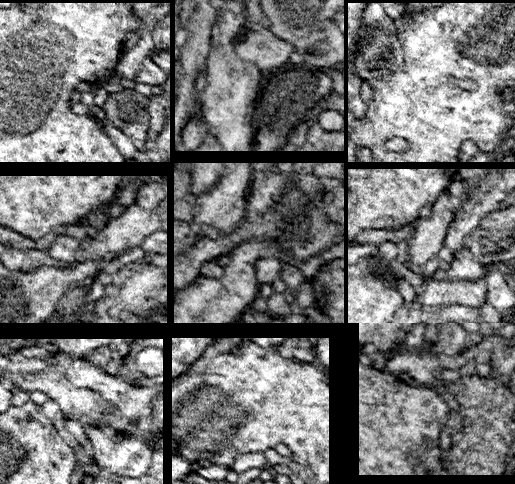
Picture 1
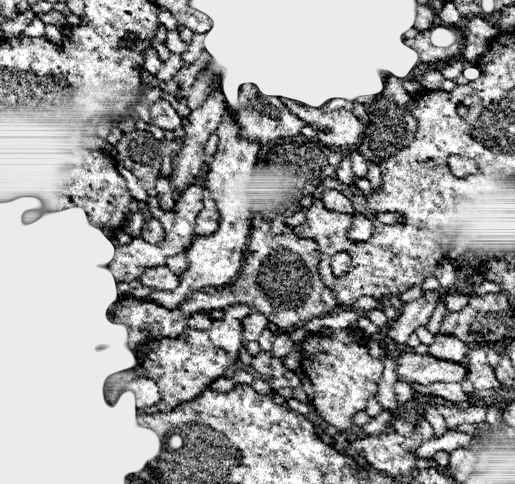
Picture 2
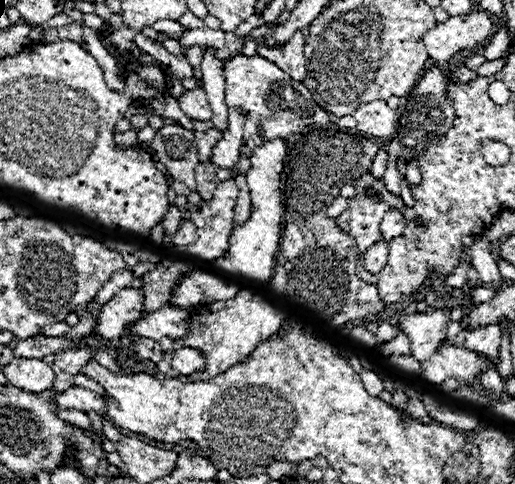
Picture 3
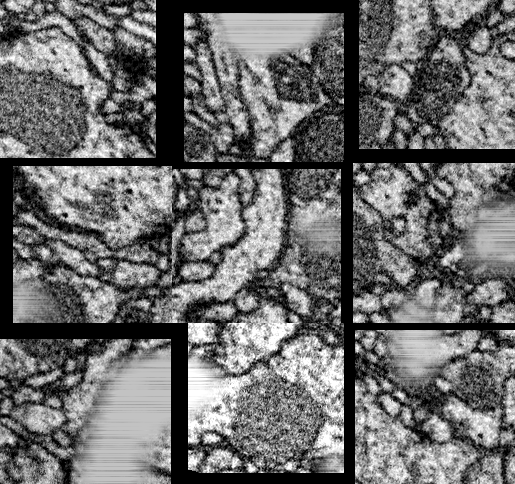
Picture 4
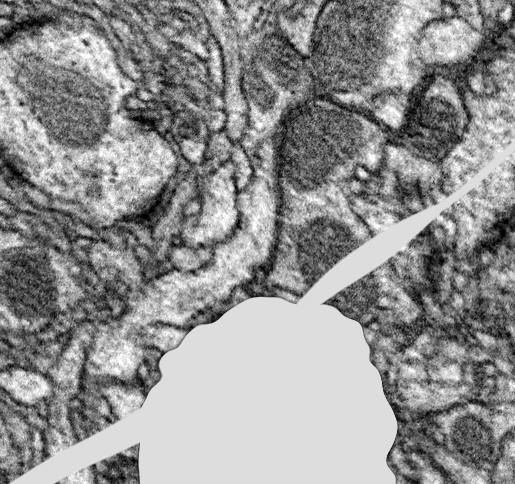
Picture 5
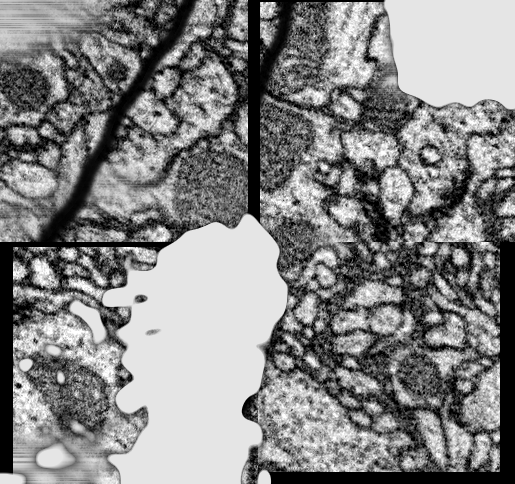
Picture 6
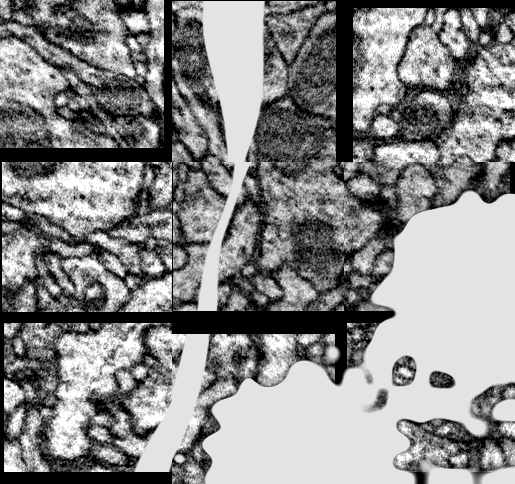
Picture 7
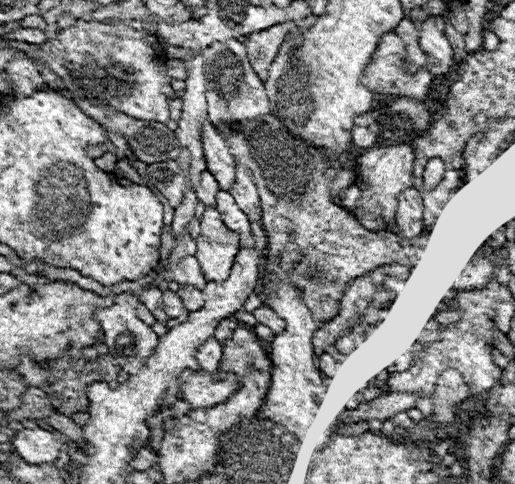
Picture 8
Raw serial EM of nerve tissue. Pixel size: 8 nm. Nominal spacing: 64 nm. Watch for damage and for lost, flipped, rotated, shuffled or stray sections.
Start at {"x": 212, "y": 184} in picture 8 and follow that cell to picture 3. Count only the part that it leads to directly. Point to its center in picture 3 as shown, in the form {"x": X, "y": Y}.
{"x": 209, "y": 177}

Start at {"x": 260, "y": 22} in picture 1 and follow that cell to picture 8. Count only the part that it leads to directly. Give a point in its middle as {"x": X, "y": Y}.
{"x": 264, "y": 46}

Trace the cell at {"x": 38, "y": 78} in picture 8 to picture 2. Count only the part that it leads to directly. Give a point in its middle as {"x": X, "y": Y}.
{"x": 2, "y": 0}

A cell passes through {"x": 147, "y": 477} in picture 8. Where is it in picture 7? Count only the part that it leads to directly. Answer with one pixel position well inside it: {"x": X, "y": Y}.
{"x": 100, "y": 434}

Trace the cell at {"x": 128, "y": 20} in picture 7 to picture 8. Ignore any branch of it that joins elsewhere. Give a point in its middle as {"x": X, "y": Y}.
{"x": 177, "y": 70}

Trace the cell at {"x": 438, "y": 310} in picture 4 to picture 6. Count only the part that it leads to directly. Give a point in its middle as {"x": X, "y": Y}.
{"x": 387, "y": 317}

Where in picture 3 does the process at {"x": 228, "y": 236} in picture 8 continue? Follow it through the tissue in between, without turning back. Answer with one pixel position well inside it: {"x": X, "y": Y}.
{"x": 215, "y": 219}

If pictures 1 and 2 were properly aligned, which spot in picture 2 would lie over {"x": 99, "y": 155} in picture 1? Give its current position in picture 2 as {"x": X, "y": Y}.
{"x": 106, "y": 193}

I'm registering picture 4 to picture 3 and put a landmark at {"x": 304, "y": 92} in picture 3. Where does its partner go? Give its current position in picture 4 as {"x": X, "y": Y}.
{"x": 318, "y": 80}

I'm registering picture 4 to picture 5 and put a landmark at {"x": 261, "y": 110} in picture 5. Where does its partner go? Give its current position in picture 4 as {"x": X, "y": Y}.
{"x": 267, "y": 122}

